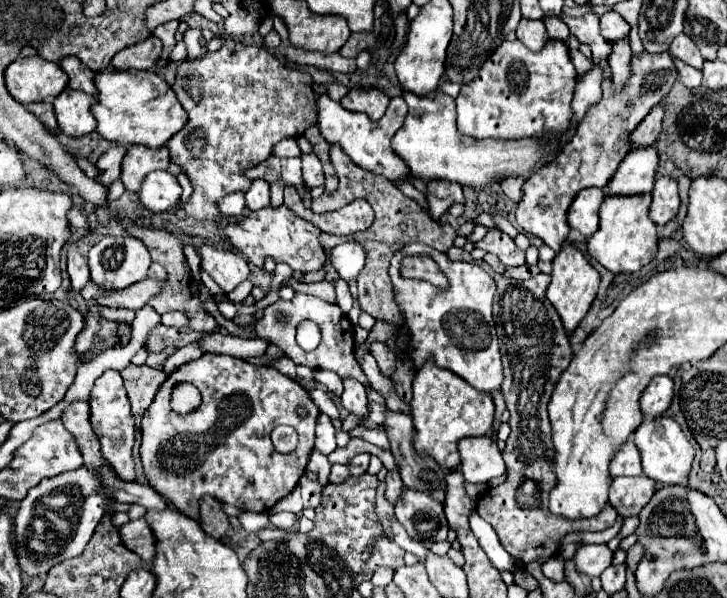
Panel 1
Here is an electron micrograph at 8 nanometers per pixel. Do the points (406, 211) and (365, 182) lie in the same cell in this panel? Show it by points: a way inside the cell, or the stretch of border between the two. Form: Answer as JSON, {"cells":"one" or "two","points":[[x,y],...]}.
{"cells":"one","points":[[405,209],[384,198]]}

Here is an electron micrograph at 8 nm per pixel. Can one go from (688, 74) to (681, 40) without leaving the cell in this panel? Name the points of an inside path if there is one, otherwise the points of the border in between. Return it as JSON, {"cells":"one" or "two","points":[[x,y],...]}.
{"cells":"two","points":[[673,59],[680,59],[680,61],[683,61],[684,63],[687,63],[688,65],[695,67],[697,70],[701,70]]}

